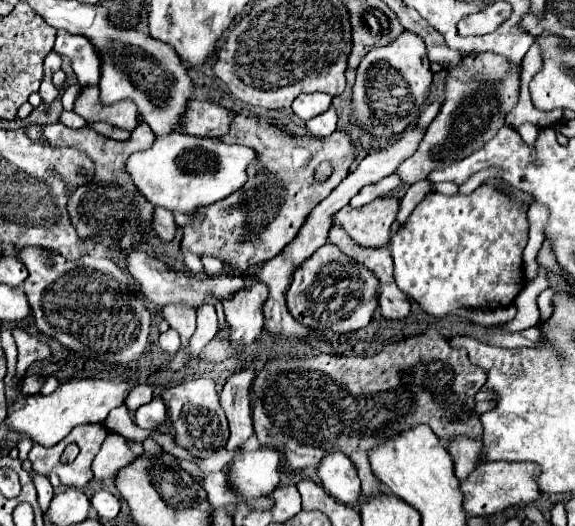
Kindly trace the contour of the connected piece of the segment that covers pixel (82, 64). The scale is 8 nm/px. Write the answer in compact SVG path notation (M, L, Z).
M59 29L53 50L59 55L71 58L73 70L75 70L81 86L93 86L99 82L99 72L101 72L99 52L85 36Z

